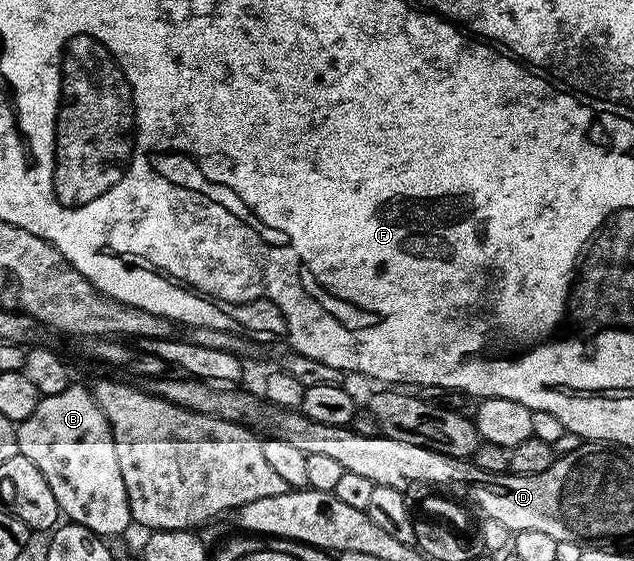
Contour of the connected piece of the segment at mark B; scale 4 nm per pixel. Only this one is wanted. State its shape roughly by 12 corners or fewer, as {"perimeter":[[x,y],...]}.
{"perimeter":[[91,388],[41,397],[16,425],[71,524],[133,524]]}

